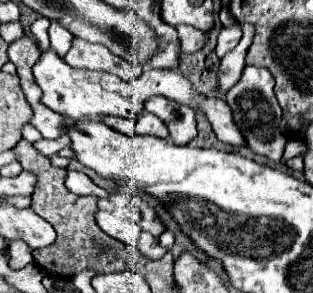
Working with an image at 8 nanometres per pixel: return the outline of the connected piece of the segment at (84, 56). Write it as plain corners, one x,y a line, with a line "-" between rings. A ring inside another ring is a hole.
76,37
72,41
70,51
64,55
64,61
80,69
108,71
124,81
134,81
142,73
142,67
132,65
126,59
120,59
118,55
112,55
104,45
94,45
88,43
86,39
76,39

